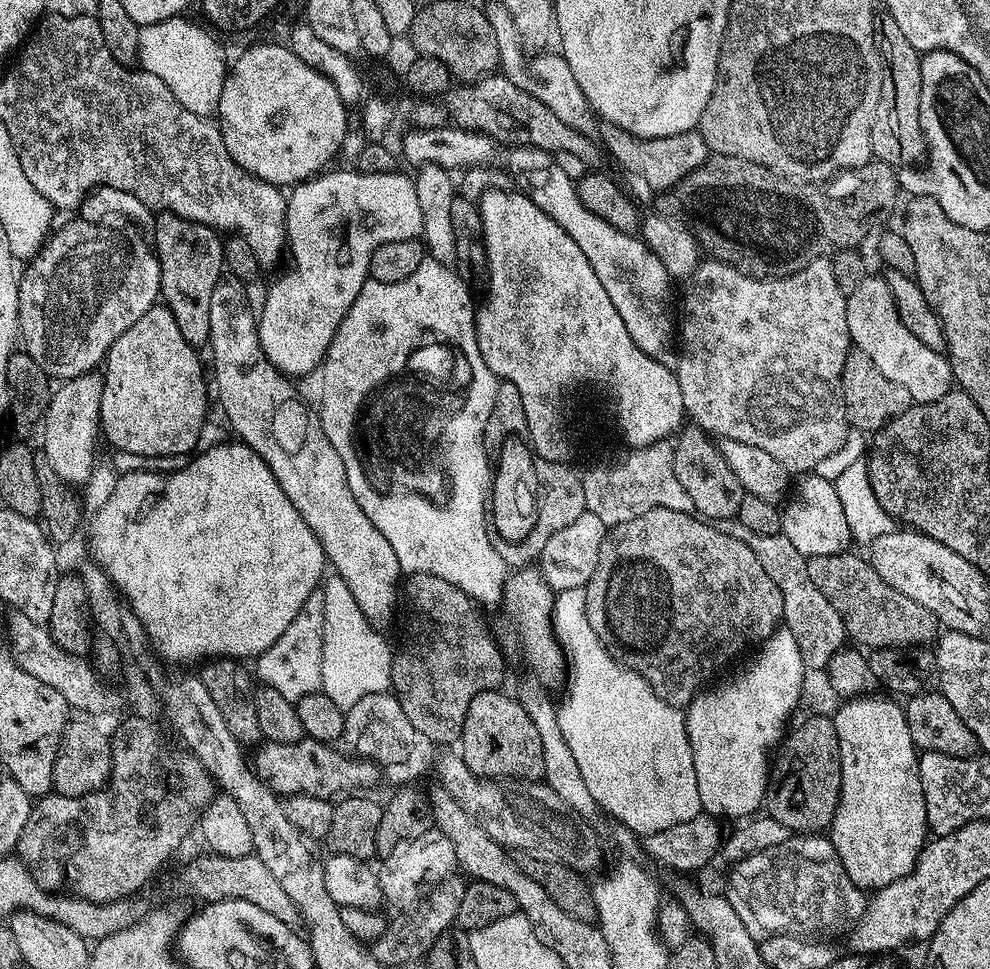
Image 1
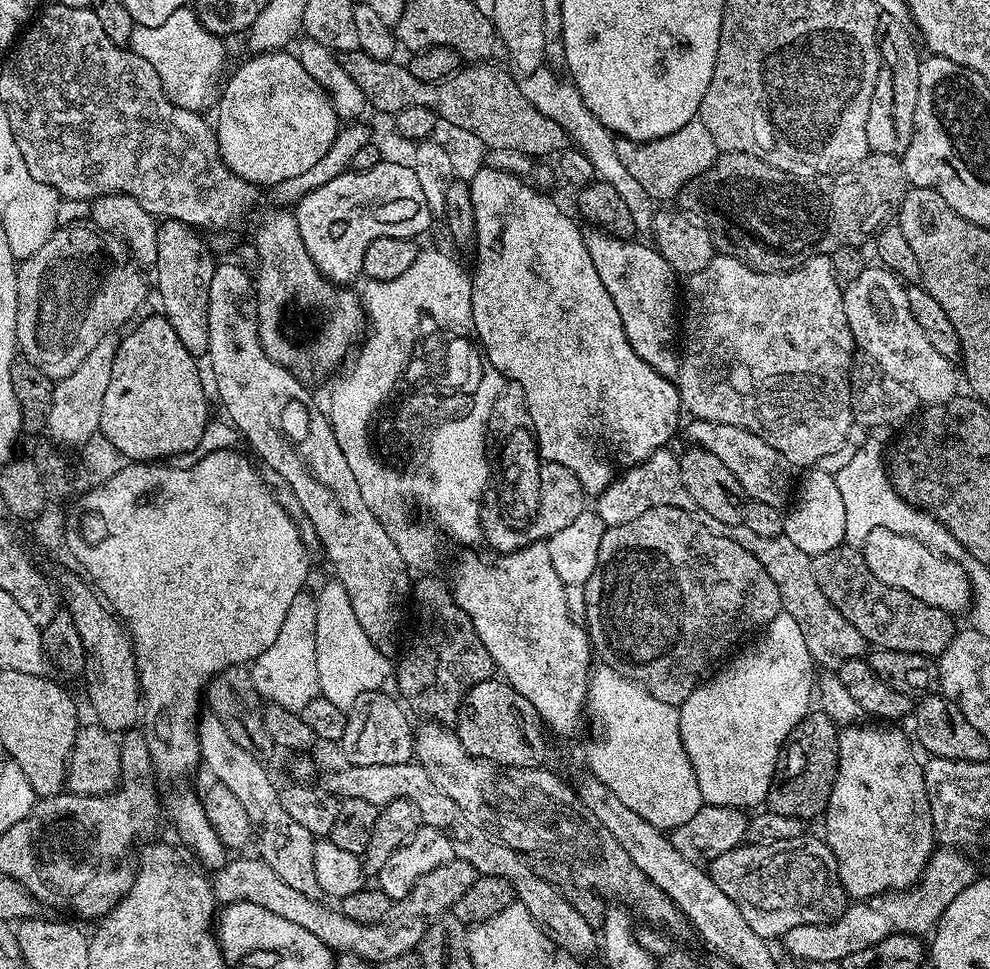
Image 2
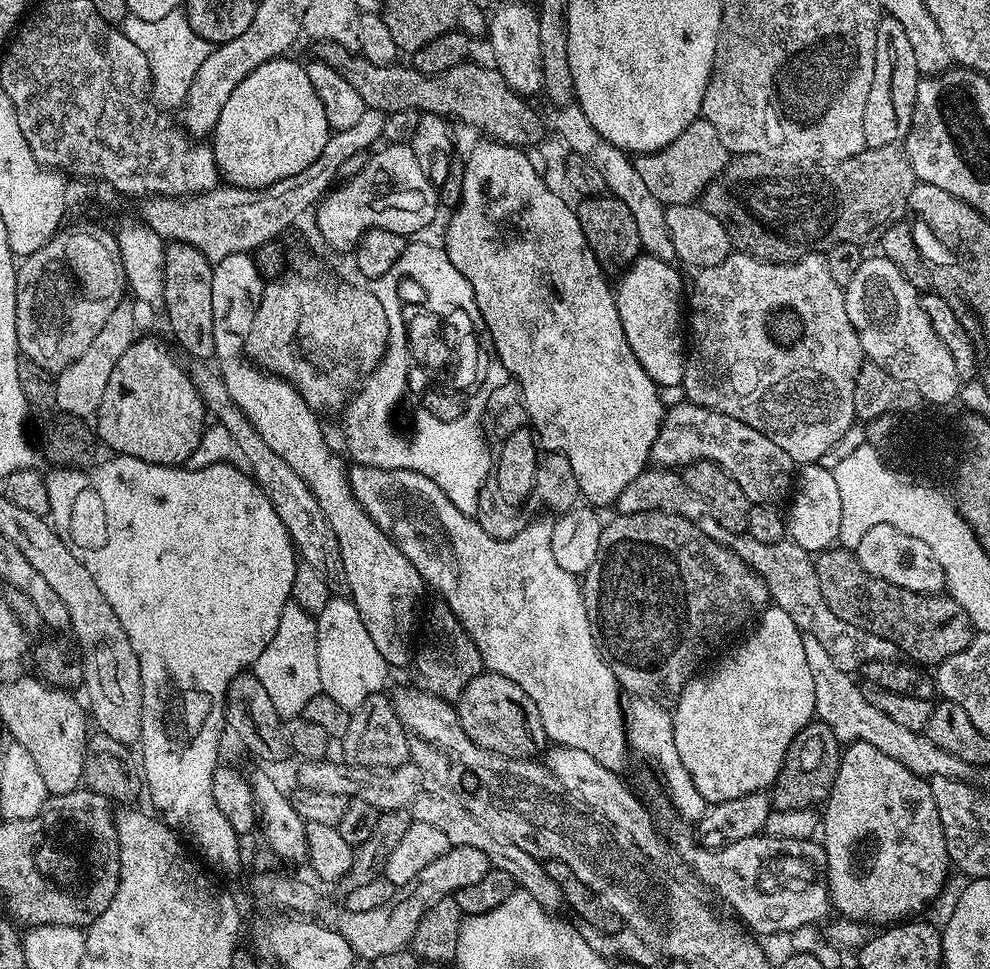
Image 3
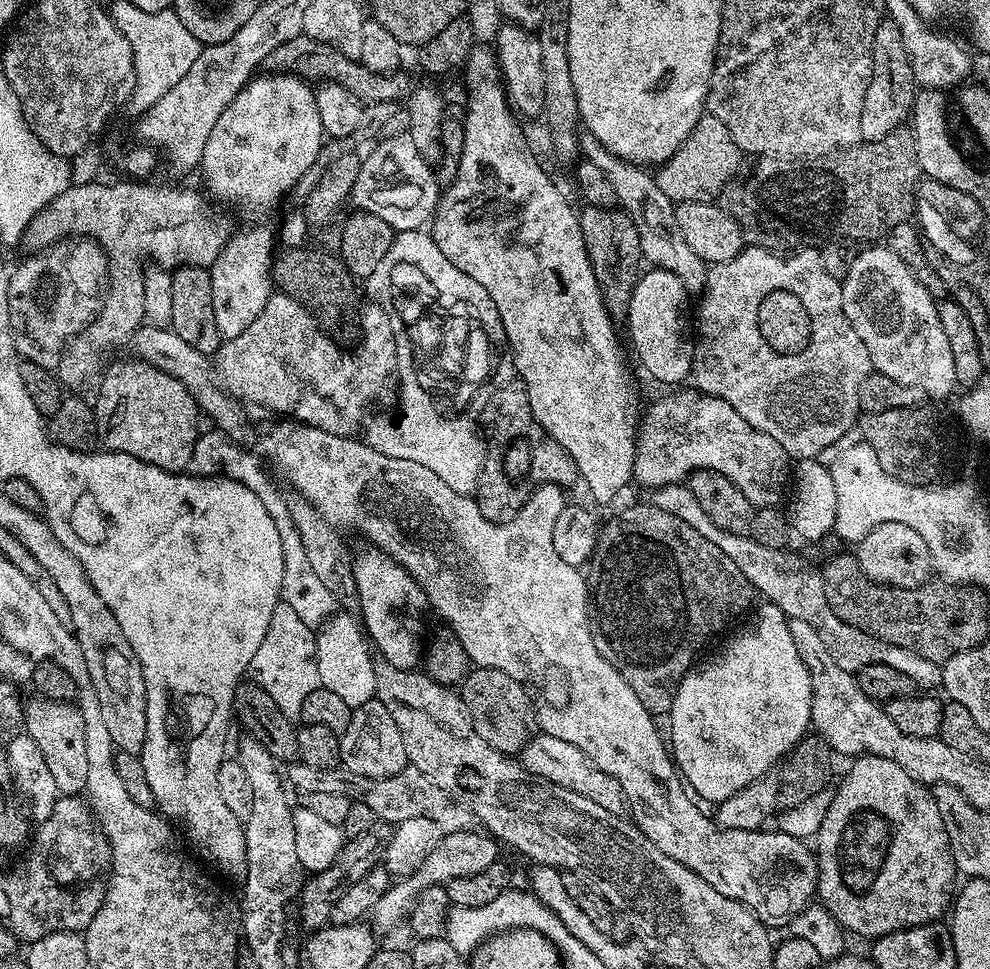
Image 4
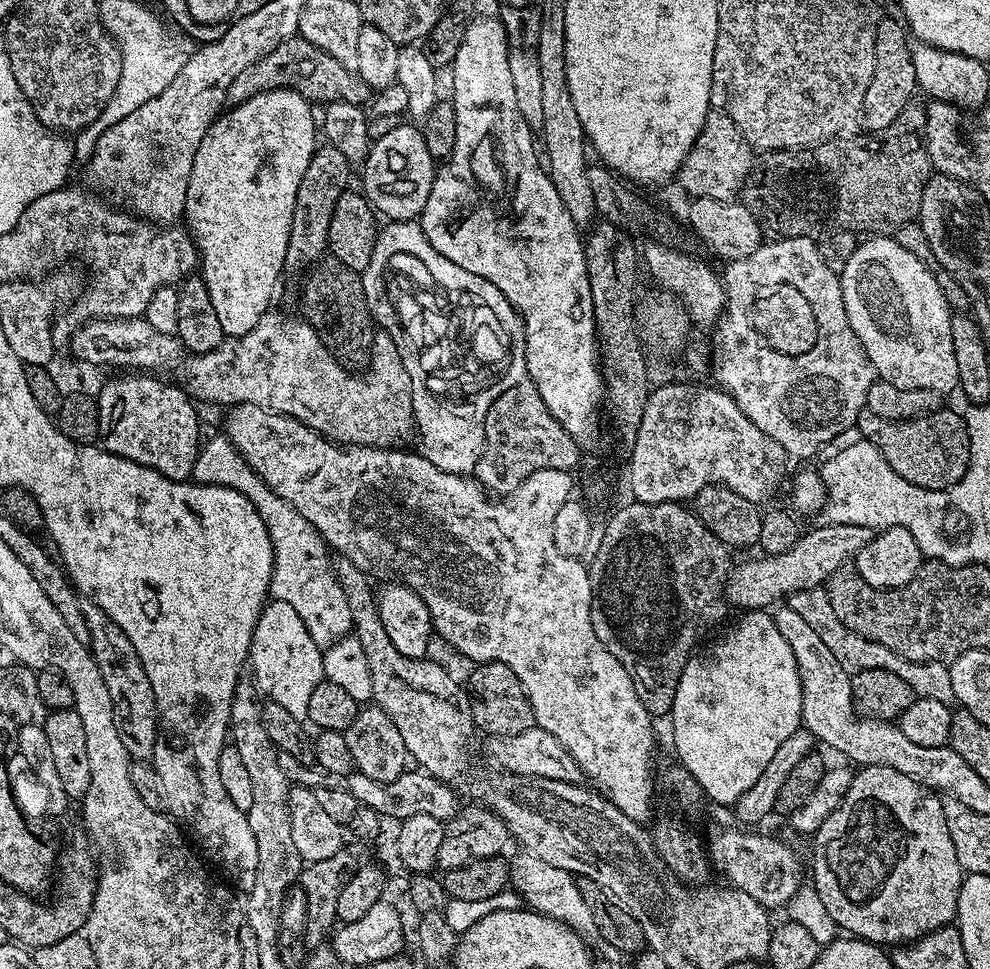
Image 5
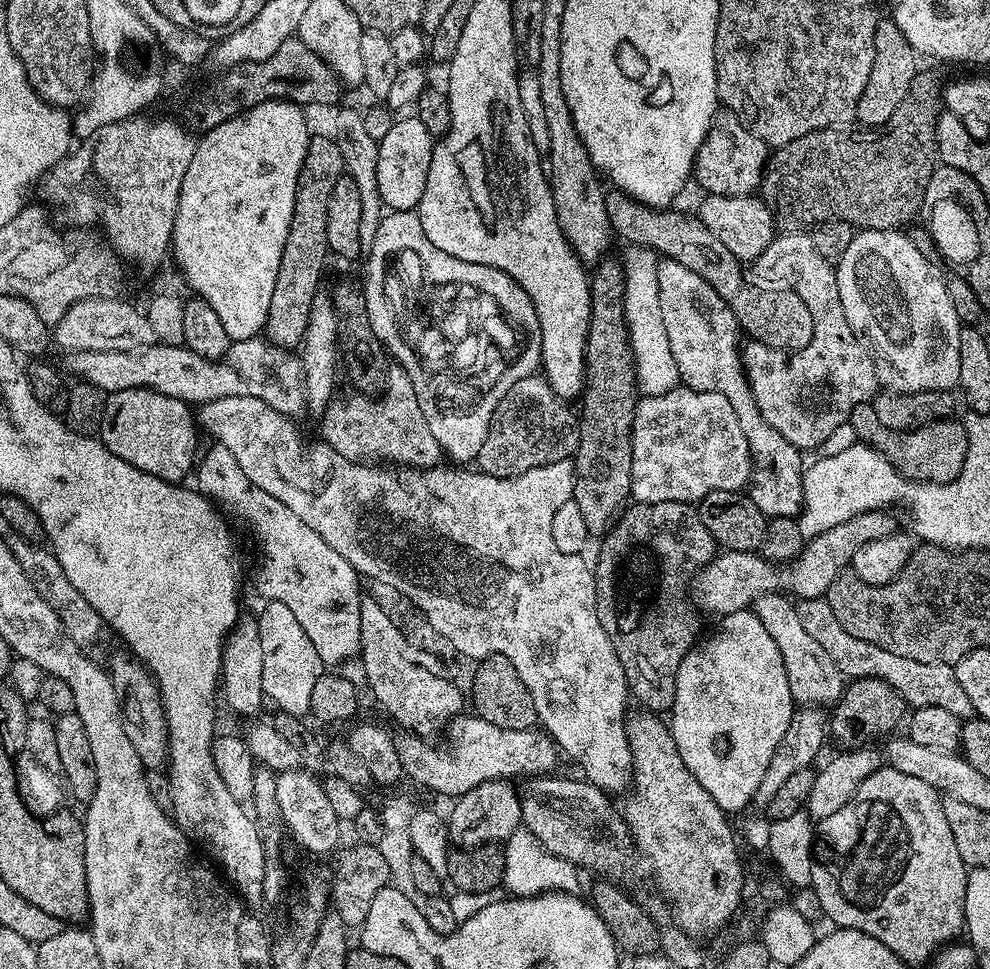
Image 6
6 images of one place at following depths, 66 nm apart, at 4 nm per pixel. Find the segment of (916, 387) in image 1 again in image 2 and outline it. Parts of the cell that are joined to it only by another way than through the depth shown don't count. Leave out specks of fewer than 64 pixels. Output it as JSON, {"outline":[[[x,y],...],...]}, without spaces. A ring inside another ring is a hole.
{"outline":[[[865,266],[862,274],[846,286],[844,309],[857,349],[872,359],[886,375],[894,378],[894,382],[914,390],[921,405],[941,404],[957,395],[957,365],[942,358],[926,338],[922,326],[914,322],[914,314],[910,314],[908,288],[890,269]]]}

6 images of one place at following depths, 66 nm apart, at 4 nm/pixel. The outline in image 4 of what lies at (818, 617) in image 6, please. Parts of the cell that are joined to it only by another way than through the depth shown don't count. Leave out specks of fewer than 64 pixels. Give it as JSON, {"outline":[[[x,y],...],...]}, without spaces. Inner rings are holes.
{"outline":[[[681,482],[653,488],[650,492],[650,502],[658,510],[666,510],[666,514],[674,514],[682,518],[682,522],[694,526],[702,538],[714,542],[726,558],[734,561],[734,566],[746,574],[746,578],[752,583],[757,593],[764,595],[767,603],[778,606],[789,620],[807,622],[817,632],[818,638],[822,638],[822,646],[830,650],[830,658],[834,658],[837,666],[842,670],[853,674],[862,670],[862,666],[881,664],[899,670],[901,674],[914,678],[917,689],[933,691],[939,689],[944,682],[944,669],[941,665],[935,664],[930,658],[922,658],[922,654],[914,654],[910,650],[902,650],[902,646],[894,646],[890,642],[882,642],[882,638],[870,638],[870,634],[862,634],[858,626],[850,626],[830,610],[830,602],[826,602],[826,590],[821,573],[804,565],[804,560],[784,548],[771,548],[762,546],[762,542],[752,539],[751,535],[730,534],[730,530],[722,530],[722,526],[714,526],[708,515],[702,510],[698,498],[688,489],[687,483]]]}

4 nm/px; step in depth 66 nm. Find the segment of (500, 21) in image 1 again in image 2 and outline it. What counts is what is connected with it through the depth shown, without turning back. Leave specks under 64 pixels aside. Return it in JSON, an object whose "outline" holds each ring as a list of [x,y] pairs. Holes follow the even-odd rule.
{"outline":[[[545,66],[536,72],[527,73],[519,81],[522,94],[526,94],[526,98],[530,98],[530,102],[534,102],[534,106],[538,106],[538,110],[542,110],[542,114],[546,114],[546,118],[558,122],[558,126],[562,126],[569,141],[579,148],[582,154],[586,154],[586,158],[590,158],[593,173],[610,186],[614,186],[614,190],[618,190],[618,194],[622,194],[622,202],[626,202],[626,207],[630,209],[630,215],[634,217],[636,232],[651,233],[654,201],[651,196],[646,194],[646,190],[642,190],[642,185],[629,174],[626,166],[622,166],[616,149],[617,137],[606,125],[598,122],[598,118],[594,118],[594,114],[590,114],[586,102],[582,102],[582,94],[578,94],[571,79],[565,78],[563,75],[561,75],[562,77],[555,76],[551,71],[555,72],[551,67]]]}

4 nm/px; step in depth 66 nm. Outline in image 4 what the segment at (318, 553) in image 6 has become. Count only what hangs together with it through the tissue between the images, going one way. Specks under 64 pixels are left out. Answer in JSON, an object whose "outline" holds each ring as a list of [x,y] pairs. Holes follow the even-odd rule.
{"outline":[[[211,430],[212,432],[201,431],[196,438],[196,454],[194,457],[194,472],[197,476],[225,476],[234,482],[242,482],[242,486],[250,486],[258,498],[262,498],[262,506],[266,506],[270,518],[274,518],[274,526],[278,526],[278,538],[282,538],[282,590],[280,599],[283,603],[289,604],[297,612],[298,618],[306,622],[316,630],[331,619],[338,612],[338,605],[334,594],[326,590],[326,585],[314,574],[309,559],[306,558],[306,549],[302,546],[302,538],[298,538],[298,530],[290,518],[287,499],[276,493],[267,474],[264,473],[261,459],[257,458],[243,444],[235,444],[234,441],[224,432]]]}

